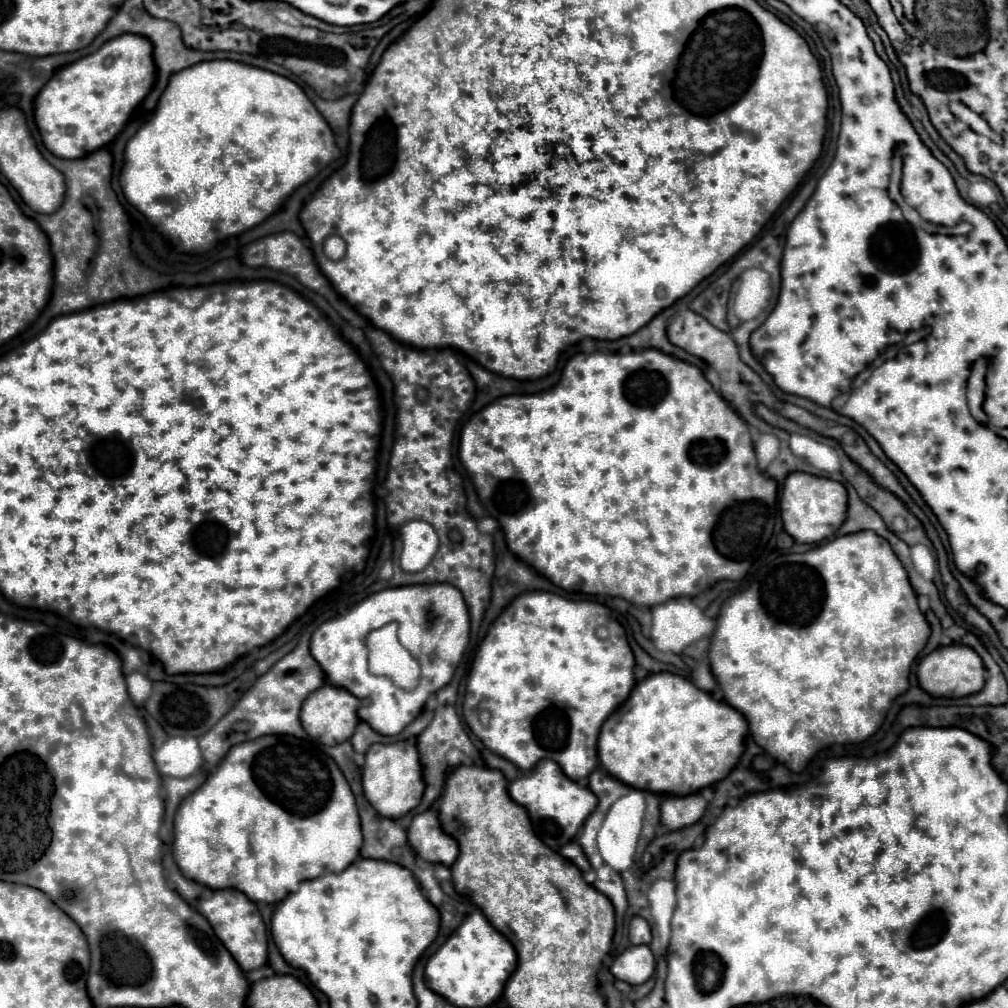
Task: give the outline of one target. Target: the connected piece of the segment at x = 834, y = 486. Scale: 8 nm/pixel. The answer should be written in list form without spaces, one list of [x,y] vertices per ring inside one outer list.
[[[790,473],[784,481],[784,491],[780,497],[780,515],[784,531],[798,543],[820,543],[836,533],[836,529],[846,519],[848,493],[832,479],[814,477],[808,473]]]

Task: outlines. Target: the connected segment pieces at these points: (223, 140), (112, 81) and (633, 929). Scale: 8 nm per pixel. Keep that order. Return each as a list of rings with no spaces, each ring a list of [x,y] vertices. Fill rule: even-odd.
[[[228,59],[204,61],[172,75],[150,121],[126,143],[120,185],[126,201],[176,249],[184,253],[206,253],[218,241],[240,235],[268,219],[290,193],[310,181],[334,157],[340,157],[340,149],[334,143],[332,129],[292,79]]]
[[[120,35],[106,41],[96,53],[86,55],[52,75],[34,101],[34,119],[42,143],[62,159],[80,159],[108,145],[124,127],[134,107],[154,83],[152,45],[140,35]]]
[[[634,917],[630,921],[630,927],[628,927],[628,937],[630,937],[632,945],[642,945],[642,943],[648,945],[652,941],[650,925],[642,917]]]

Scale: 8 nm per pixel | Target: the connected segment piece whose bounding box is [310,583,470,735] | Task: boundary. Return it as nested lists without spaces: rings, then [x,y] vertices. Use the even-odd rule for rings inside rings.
[[[448,583],[430,585],[406,585],[396,589],[384,589],[370,595],[360,605],[350,609],[350,613],[322,623],[310,641],[310,653],[320,663],[330,683],[336,687],[348,687],[352,695],[370,699],[370,705],[360,707],[360,719],[366,721],[380,735],[398,735],[408,723],[412,723],[426,699],[438,689],[446,687],[458,667],[470,637],[470,617],[462,593]],[[396,621],[400,643],[412,653],[420,663],[422,679],[414,691],[404,691],[396,687],[386,675],[368,673],[368,649],[366,635],[386,623]]]

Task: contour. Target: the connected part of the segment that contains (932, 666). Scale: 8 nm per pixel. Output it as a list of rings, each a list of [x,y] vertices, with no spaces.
[[[948,645],[938,647],[930,655],[926,655],[918,663],[918,683],[920,687],[930,693],[932,697],[948,697],[948,699],[960,699],[964,695],[974,695],[984,687],[984,665],[982,659],[966,645]]]

